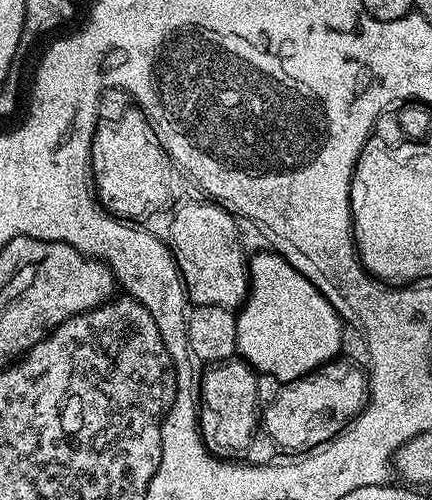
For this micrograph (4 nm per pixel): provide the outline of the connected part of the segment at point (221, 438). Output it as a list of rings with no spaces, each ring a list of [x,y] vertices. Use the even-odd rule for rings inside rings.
[[[220,362],[223,371],[211,365],[199,379],[199,430],[203,432],[203,443],[218,459],[238,460],[242,456],[239,454],[250,445],[251,438],[257,435],[257,429],[251,425],[251,407],[261,407],[260,380],[254,370],[247,375],[252,369],[250,366],[243,371],[246,365],[229,367]]]

